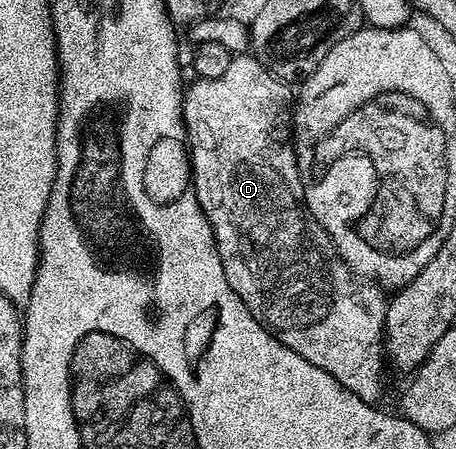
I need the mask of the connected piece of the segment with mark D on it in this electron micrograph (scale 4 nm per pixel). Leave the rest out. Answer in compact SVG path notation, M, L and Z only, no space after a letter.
M250 53L236 54L229 61L229 69L222 77L196 78L194 82L195 84L192 87L190 84L183 93L183 125L187 129L193 193L201 205L203 215L213 229L217 253L221 257L221 265L225 269L225 277L229 281L233 293L237 293L237 297L241 297L241 301L245 301L249 313L253 313L255 320L267 328L272 335L275 335L277 341L289 345L289 349L293 349L293 353L301 353L301 357L305 357L305 361L309 361L309 365L317 365L317 369L325 369L325 373L337 377L337 381L341 381L341 385L345 385L345 389L349 389L349 393L357 393L357 397L361 397L366 403L378 404L380 402L379 394L383 391L383 367L385 368L383 330L385 329L389 299L384 288L380 287L378 283L364 281L352 271L349 264L339 256L339 251L333 245L329 233L325 233L323 226L307 210L307 204L303 201L303 177L299 174L297 143L293 138L292 88L277 78L260 59L256 59Z

